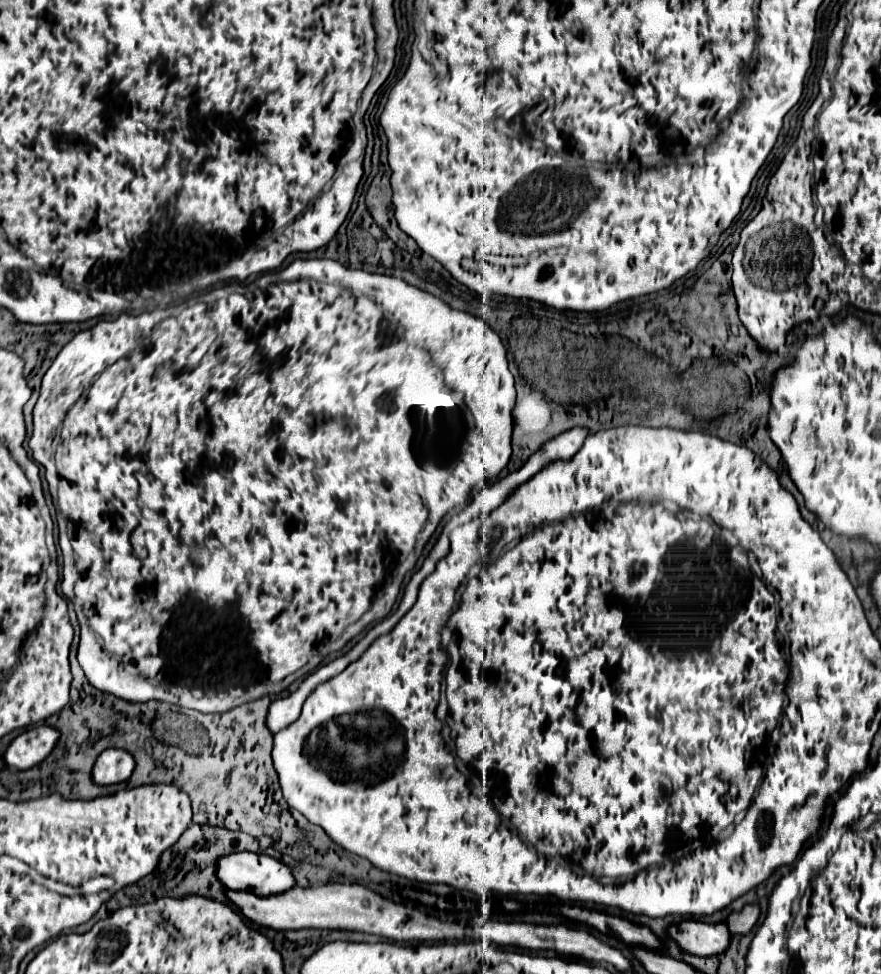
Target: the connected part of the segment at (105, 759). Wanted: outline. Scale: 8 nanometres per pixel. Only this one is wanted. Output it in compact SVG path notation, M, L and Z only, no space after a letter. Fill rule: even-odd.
M105 749L93 767L93 781L113 785L127 781L135 769L135 759L125 749Z

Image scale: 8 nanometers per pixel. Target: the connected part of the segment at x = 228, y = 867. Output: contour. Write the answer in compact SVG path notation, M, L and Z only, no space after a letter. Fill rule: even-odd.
M231 853L217 863L219 881L231 891L249 891L259 897L285 893L295 887L295 877L281 861L259 853Z

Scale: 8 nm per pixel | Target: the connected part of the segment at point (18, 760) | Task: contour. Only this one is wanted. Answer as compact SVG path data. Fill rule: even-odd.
M41 725L35 729L27 729L11 741L3 755L3 761L9 769L31 769L51 753L57 739L59 731L53 727Z

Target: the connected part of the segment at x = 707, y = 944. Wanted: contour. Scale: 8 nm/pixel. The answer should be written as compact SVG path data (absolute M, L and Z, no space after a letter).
M681 921L667 927L667 935L677 943L683 953L709 957L723 953L729 945L727 925L707 925L701 921Z

